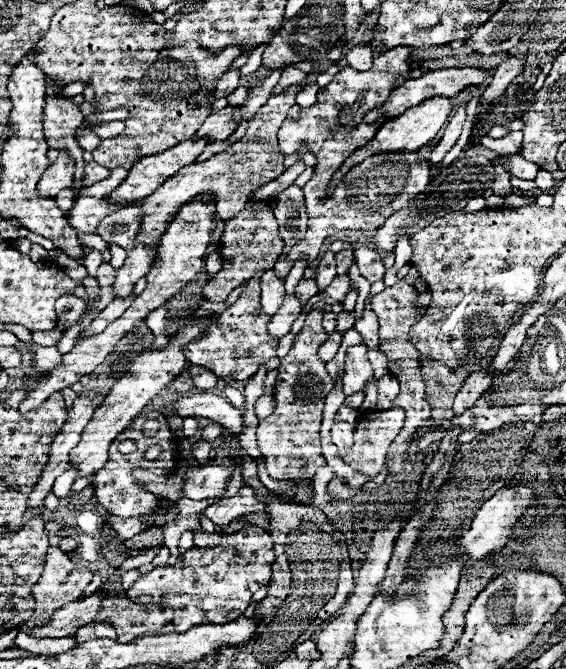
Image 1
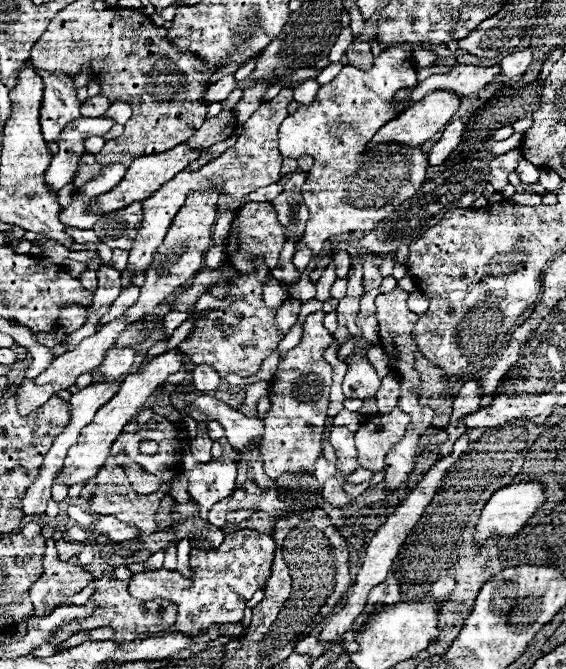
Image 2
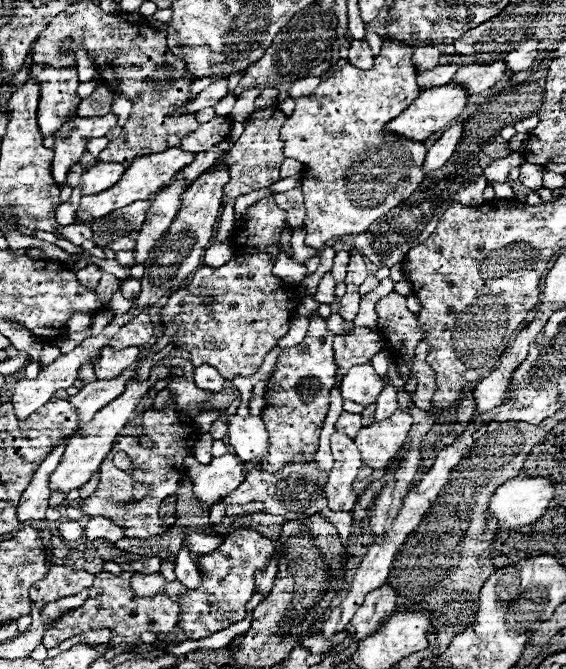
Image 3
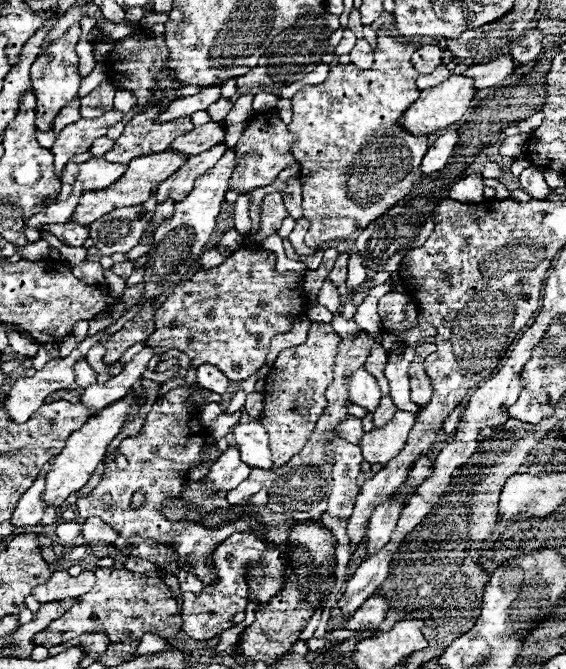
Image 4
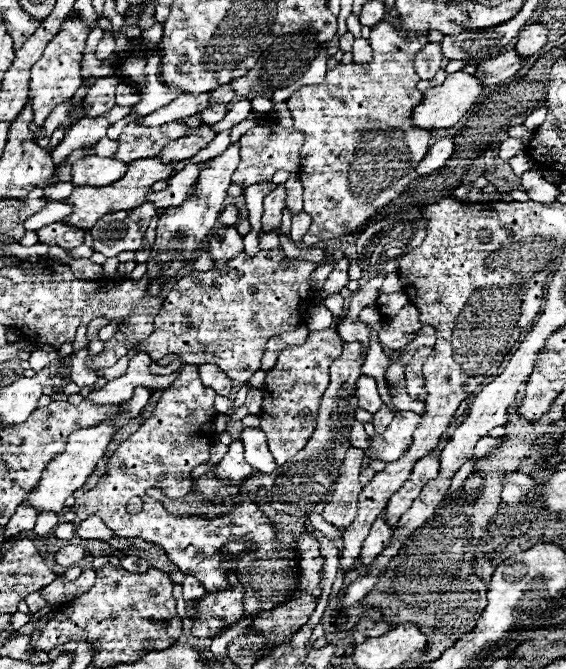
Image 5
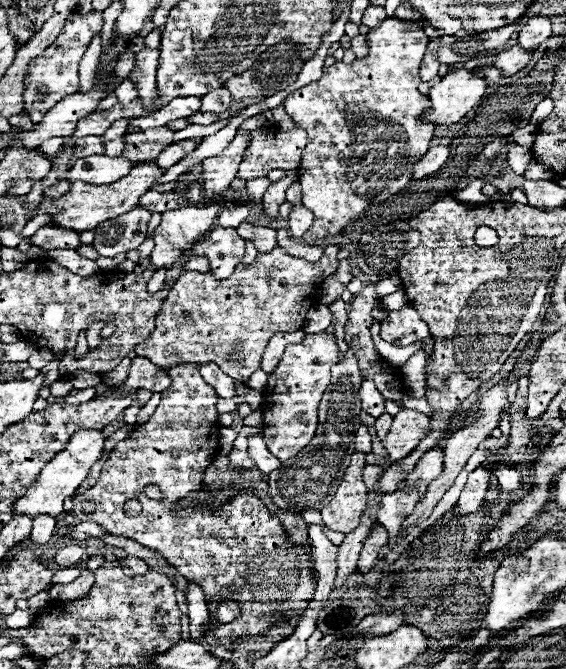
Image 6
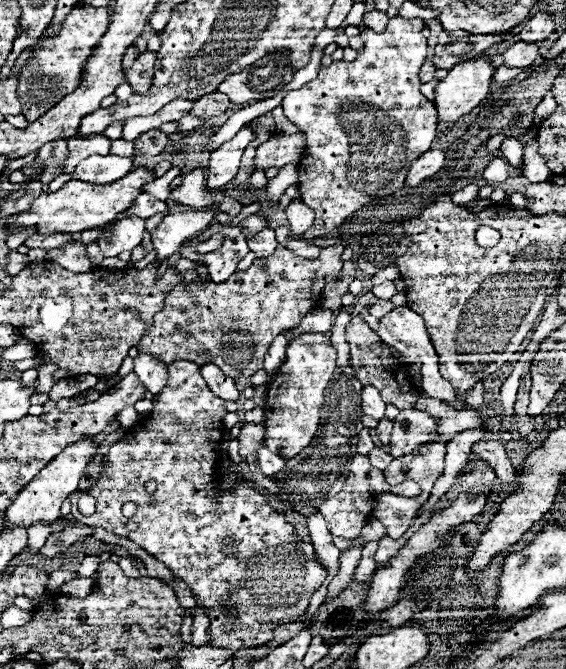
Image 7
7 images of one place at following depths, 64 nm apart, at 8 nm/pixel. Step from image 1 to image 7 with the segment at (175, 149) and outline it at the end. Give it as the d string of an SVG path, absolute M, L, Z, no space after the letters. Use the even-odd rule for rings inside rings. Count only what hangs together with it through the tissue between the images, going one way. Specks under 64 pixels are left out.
M134 170L126 178L120 178L118 182L112 182L110 186L94 186L90 182L70 180L58 192L40 194L32 202L30 210L10 216L6 220L6 228L12 234L18 234L30 226L34 226L38 234L58 234L58 232L76 234L90 228L98 228L112 222L122 210L128 210L134 198L140 194L140 188L152 180L154 180L154 174L150 170Z

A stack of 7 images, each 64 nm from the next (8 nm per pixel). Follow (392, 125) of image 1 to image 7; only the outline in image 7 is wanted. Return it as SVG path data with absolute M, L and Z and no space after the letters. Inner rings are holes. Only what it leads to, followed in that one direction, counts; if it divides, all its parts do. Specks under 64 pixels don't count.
M480 54L476 58L456 64L448 72L448 76L436 84L436 102L434 104L438 110L438 118L448 120L448 122L456 122L464 114L468 114L470 110L474 110L490 92L490 82L492 82L494 72L496 72L496 66L492 64L492 58L488 54Z

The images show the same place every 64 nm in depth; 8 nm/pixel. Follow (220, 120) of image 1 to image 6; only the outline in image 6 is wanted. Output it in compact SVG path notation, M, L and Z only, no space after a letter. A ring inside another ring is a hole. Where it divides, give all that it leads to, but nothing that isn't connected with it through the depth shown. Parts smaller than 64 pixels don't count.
M182 140L178 144L170 144L166 146L166 150L158 156L156 164L162 168L162 170L168 170L170 166L174 166L178 160L182 160L188 152L192 152L196 148L196 140Z

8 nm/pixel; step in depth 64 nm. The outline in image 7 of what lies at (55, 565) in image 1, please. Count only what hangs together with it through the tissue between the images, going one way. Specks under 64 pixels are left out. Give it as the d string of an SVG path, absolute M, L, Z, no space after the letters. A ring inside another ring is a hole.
M76 578L76 580L70 580L68 584L64 584L60 588L60 594L70 594L72 598L86 598L92 590L94 582L92 578Z

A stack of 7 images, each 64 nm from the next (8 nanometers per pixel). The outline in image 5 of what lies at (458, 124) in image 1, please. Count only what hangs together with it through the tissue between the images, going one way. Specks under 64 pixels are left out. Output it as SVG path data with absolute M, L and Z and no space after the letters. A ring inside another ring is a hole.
M442 138L438 140L436 144L430 146L428 154L424 156L424 160L418 164L416 172L420 176L426 176L426 174L432 174L436 172L438 168L442 168L446 164L446 160L450 158L450 154L454 152L454 144L452 144L452 138Z

